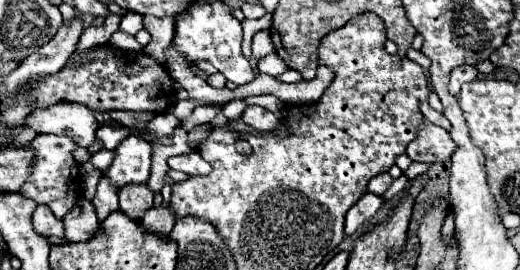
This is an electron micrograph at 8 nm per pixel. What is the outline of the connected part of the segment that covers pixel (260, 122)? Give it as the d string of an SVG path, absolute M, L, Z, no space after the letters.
M246 106L244 114L240 116L240 122L256 128L256 130L272 130L278 124L276 114L272 114L270 110L262 108L262 106Z

